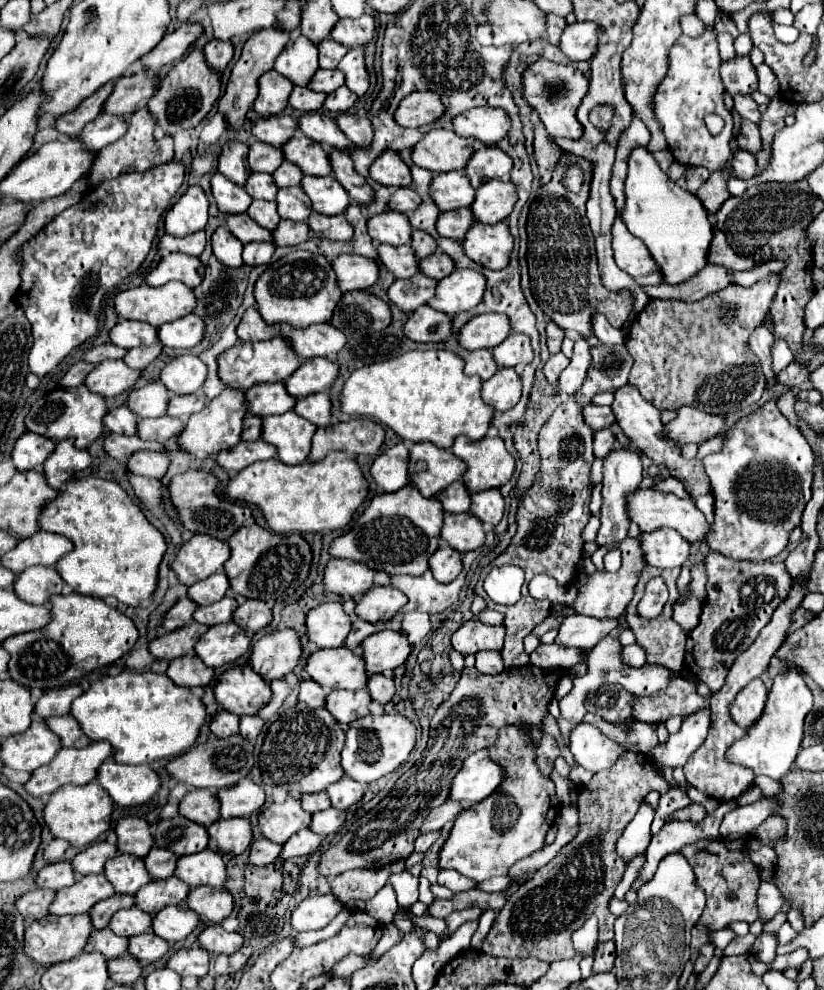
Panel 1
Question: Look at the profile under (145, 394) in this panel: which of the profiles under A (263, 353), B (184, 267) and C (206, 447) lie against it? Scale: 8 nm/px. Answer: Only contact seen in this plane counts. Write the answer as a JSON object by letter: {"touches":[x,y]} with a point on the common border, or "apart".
{"A":"apart","B":"apart","C":"apart"}

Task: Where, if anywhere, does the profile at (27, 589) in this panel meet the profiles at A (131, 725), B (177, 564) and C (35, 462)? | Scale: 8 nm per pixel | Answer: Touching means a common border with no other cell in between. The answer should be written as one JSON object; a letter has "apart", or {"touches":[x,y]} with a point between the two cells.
{"A":"apart","B":"apart","C":"apart"}

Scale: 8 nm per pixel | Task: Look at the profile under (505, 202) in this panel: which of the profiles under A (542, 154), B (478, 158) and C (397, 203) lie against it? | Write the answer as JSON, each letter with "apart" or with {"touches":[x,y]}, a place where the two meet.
{"A":"apart","B":{"touches":[491,179]},"C":"apart"}

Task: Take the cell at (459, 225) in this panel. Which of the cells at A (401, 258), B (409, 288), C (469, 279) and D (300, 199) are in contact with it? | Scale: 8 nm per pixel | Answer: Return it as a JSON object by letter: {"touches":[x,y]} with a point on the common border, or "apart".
{"A":"apart","B":"apart","C":"apart","D":"apart"}

